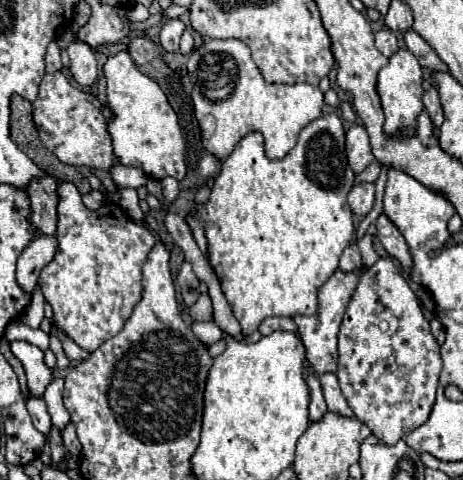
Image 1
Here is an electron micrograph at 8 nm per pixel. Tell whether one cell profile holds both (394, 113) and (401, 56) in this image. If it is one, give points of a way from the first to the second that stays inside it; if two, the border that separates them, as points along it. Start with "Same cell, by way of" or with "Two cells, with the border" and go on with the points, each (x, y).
Same cell, by way of (398, 109), (395, 67)

